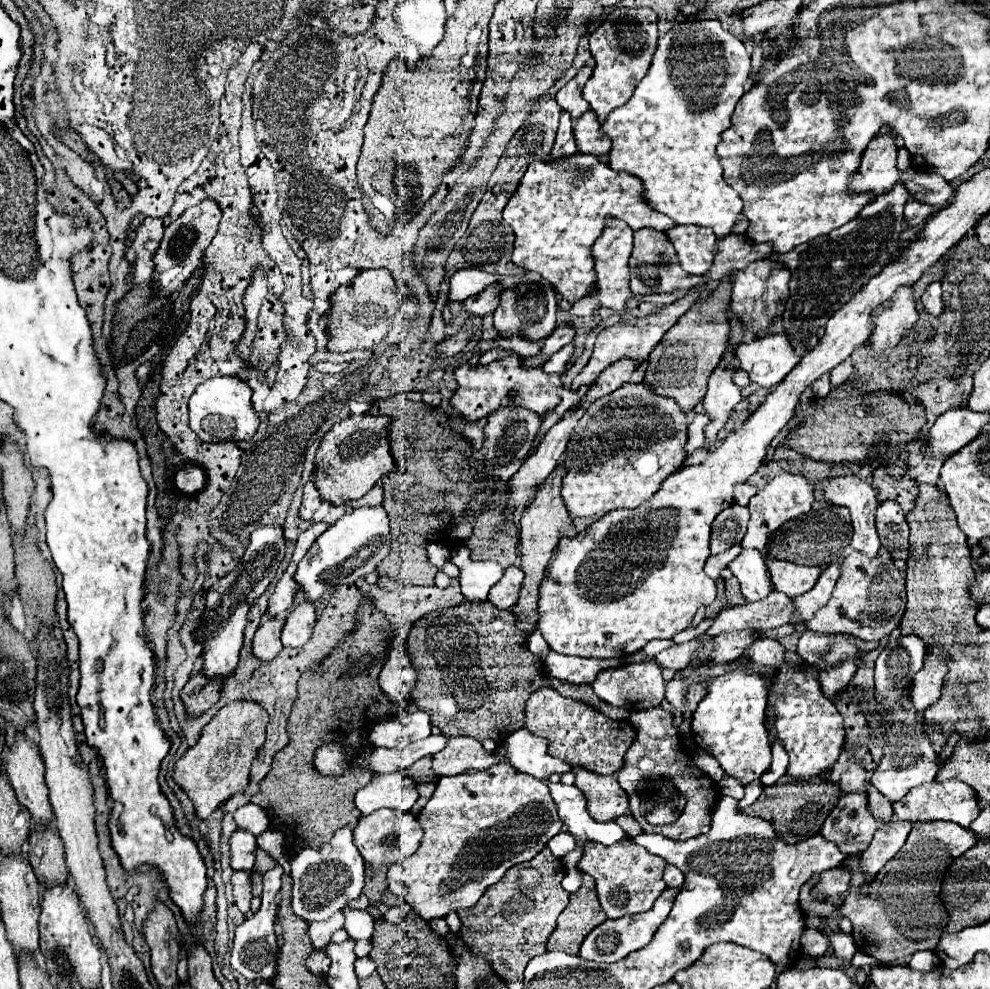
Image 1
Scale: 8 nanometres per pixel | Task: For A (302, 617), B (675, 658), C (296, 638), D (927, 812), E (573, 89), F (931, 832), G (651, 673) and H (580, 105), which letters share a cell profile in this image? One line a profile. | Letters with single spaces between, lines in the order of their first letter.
A C
B
D
E H
F
G

